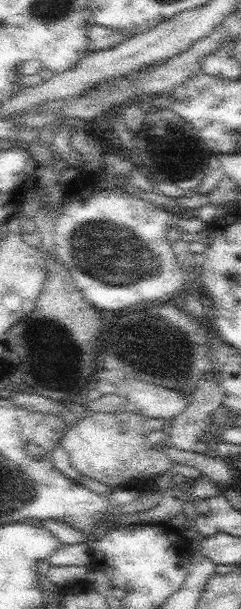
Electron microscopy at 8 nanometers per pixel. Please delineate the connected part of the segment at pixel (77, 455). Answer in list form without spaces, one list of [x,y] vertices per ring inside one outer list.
[[[131,407],[117,414],[95,412],[69,426],[59,445],[69,454],[71,465],[80,477],[89,477],[111,488],[127,484],[147,489],[144,482],[149,477],[161,479],[165,471],[172,468],[165,446],[151,440],[153,430],[161,430],[165,424],[167,419],[153,420]]]

